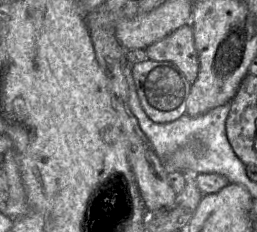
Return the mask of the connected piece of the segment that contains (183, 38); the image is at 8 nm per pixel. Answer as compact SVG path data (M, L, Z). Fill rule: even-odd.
M189 24L149 45L145 48L145 53L149 60L173 63L189 83L196 80L199 60L194 46L193 30Z

